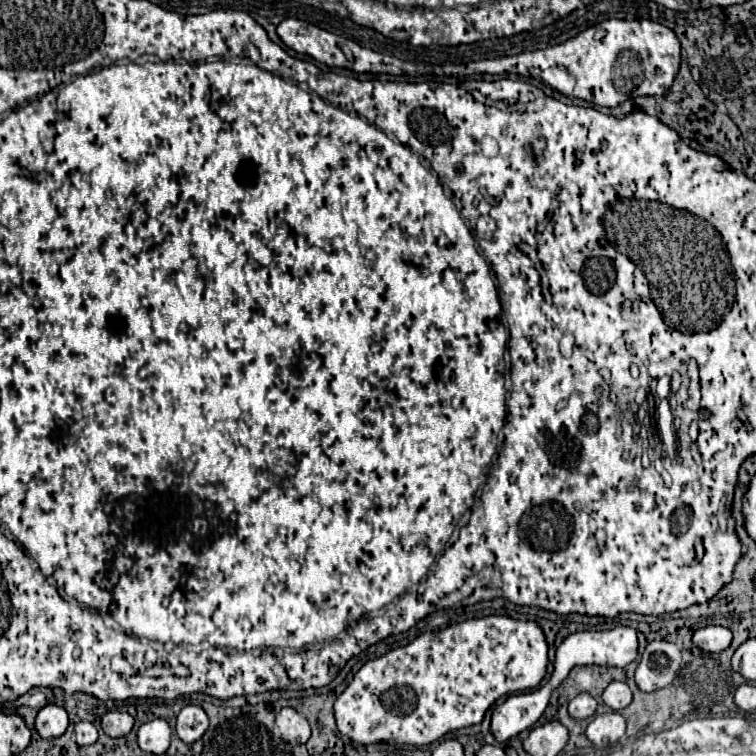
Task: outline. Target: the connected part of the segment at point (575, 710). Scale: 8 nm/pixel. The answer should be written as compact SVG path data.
M580 693L568 703L568 713L576 721L588 719L596 713L596 699L590 693Z

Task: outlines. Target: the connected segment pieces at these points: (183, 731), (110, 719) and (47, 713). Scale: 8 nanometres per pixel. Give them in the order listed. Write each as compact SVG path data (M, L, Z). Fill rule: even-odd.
M188 705L176 717L176 733L184 743L194 743L204 735L208 723L210 723L208 715L204 713L202 707Z
M108 711L102 717L102 729L110 737L124 737L124 735L128 735L132 731L132 725L134 725L134 719L126 711Z
M46 705L36 715L36 731L42 739L64 735L68 727L68 713L58 705Z

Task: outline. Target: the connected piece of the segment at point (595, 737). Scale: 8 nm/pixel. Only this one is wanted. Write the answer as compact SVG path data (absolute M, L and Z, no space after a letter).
M616 711L596 715L586 727L586 737L594 747L606 747L610 743L616 743L620 737L624 737L624 733L626 733L626 721Z

